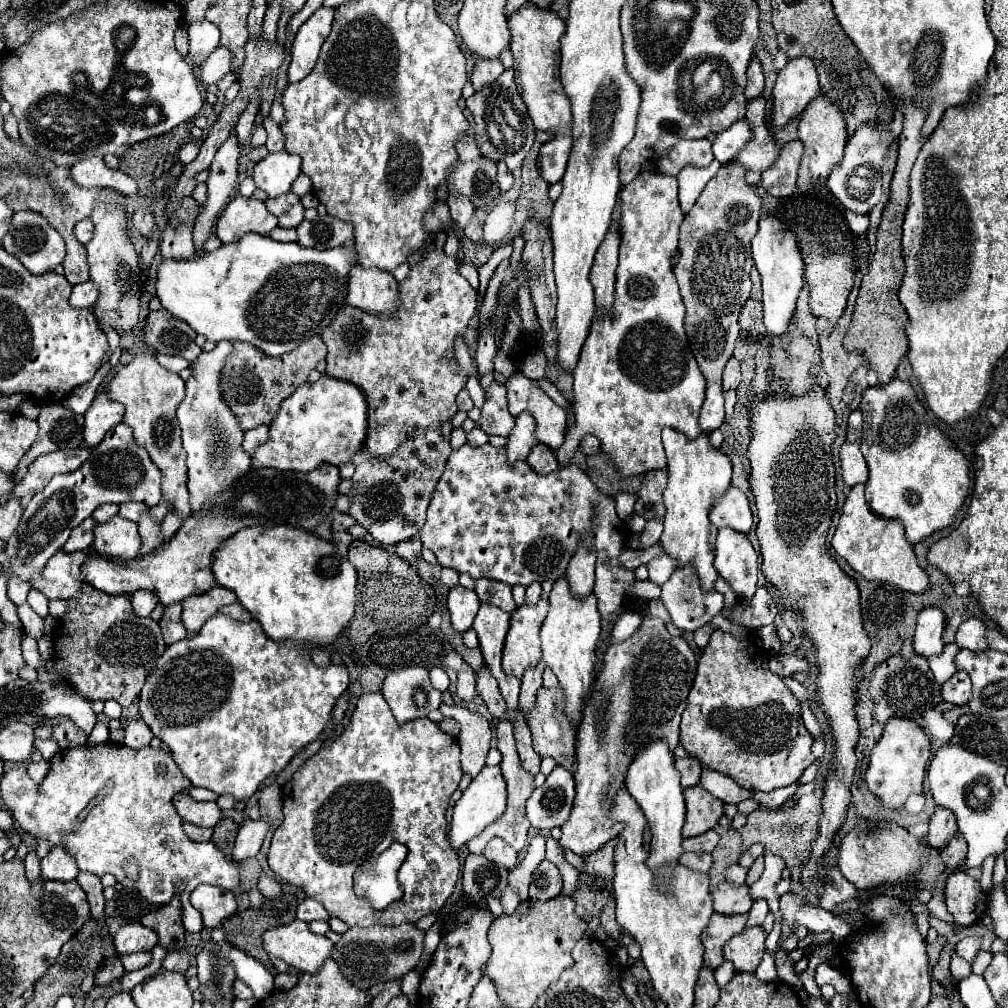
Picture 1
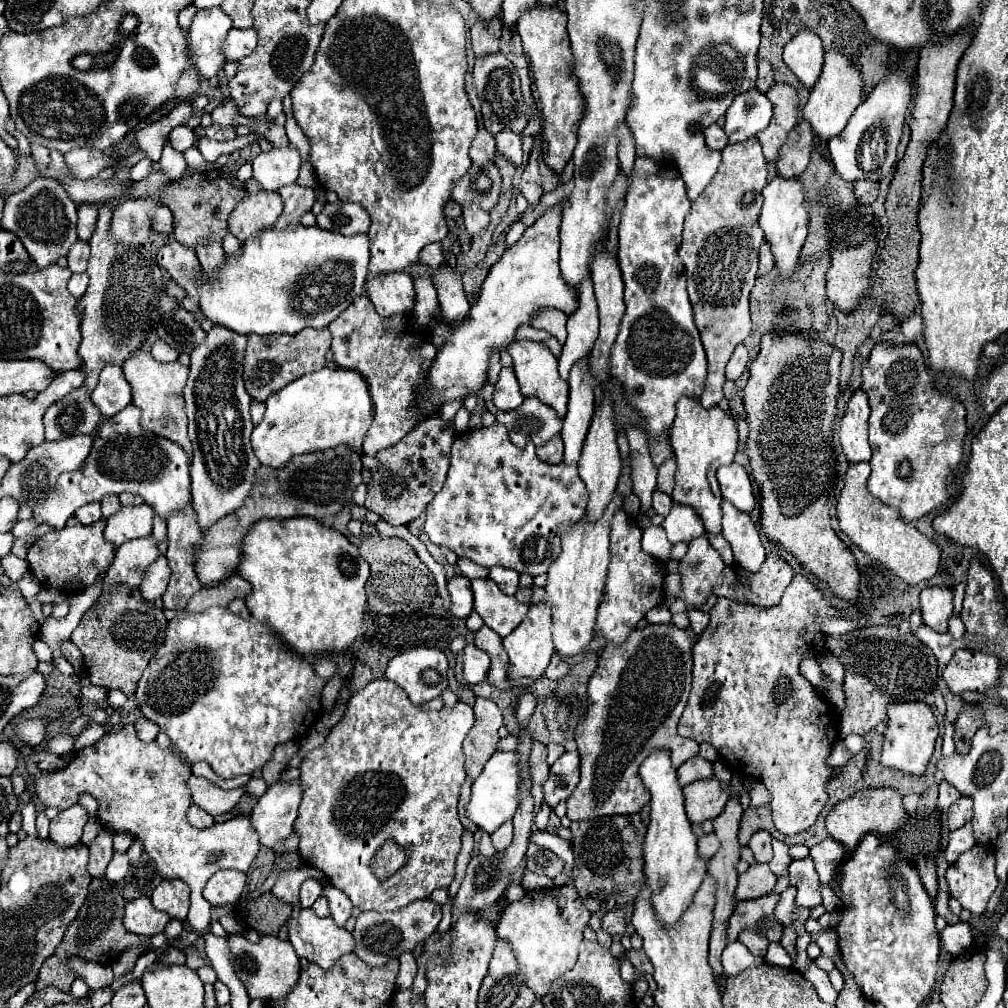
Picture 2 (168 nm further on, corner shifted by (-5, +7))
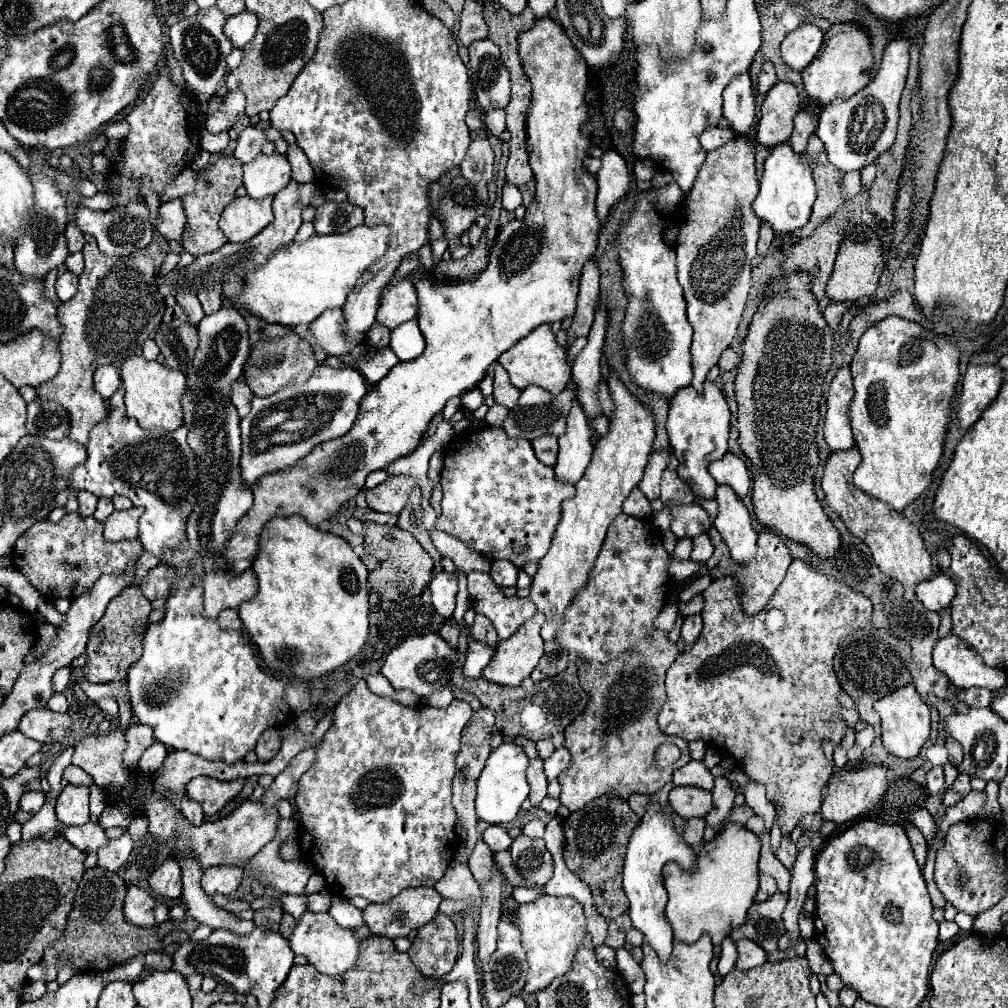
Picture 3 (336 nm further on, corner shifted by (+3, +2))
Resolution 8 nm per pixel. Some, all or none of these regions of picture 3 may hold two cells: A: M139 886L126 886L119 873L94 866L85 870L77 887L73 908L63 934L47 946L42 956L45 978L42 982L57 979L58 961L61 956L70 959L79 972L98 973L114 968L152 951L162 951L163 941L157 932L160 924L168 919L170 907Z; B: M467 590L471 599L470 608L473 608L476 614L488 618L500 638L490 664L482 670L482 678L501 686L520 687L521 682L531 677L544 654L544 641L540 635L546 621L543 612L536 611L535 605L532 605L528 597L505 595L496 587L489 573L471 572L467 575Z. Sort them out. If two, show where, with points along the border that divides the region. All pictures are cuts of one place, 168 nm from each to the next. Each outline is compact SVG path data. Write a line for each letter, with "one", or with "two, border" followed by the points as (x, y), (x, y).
A: two, border (128, 887), (122, 906), (123, 918), (133, 926), (143, 928), (157, 927)
B: two, border (535, 610), (534, 614), (509, 637), (500, 640)

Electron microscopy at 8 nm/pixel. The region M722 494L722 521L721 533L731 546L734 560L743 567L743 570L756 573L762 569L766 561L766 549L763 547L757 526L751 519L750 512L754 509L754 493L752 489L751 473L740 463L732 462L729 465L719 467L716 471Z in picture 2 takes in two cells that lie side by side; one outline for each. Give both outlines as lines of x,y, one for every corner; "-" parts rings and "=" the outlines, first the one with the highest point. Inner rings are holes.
732,462
716,471
722,498
733,503
739,511
750,513
754,509
751,473
740,463
=
722,498
721,533
731,546
734,560
743,570
756,573
766,561
766,549
763,547
757,526
750,513
739,511
733,503

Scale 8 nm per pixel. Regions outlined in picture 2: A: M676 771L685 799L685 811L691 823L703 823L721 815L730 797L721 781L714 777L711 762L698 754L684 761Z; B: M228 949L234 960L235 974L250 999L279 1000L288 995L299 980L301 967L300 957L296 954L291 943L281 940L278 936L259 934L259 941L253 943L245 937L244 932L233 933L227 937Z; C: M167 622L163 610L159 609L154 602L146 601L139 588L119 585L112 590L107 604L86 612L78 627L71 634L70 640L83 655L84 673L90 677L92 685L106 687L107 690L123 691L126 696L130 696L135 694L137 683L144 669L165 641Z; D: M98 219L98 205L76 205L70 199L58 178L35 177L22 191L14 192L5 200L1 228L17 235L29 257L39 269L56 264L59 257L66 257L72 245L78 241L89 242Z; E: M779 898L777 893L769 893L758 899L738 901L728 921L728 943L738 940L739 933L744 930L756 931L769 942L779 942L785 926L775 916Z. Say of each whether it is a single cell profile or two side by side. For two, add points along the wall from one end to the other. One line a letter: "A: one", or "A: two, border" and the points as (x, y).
A: two, border (713, 776), (693, 780), (682, 788)
B: one
C: one
D: two, border (78, 206), (75, 232), (79, 240)
E: one

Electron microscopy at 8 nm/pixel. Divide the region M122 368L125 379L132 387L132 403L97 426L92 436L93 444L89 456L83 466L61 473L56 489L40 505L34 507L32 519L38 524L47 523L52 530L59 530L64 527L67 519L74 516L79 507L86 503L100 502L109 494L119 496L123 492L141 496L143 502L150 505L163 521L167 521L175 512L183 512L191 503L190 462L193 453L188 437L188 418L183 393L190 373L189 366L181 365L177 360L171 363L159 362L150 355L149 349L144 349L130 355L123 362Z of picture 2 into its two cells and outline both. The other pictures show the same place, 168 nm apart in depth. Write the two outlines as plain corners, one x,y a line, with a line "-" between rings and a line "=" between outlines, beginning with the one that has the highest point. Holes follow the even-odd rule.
149,349
139,350
129,356
122,364
125,379
132,387
132,403
140,409
141,428
144,431
170,439
193,458
192,443
188,437
188,418
183,390
185,388
189,366
181,365
175,360
163,363
150,355
=
129,403
118,414
113,415
113,417
101,423
100,426
97,426
97,430
94,431
92,436
93,444
89,456
87,456
83,466
59,475
56,489
49,496
46,496
40,505
34,507
32,519
36,520
38,524
49,524
52,530
59,530
64,527
67,519
74,516
79,507
86,503
100,502
103,497
109,494
119,496
123,492
141,496
143,502
150,505
163,521
167,521
167,518
174,515
175,512
183,512
192,500
191,459
179,444
144,431
140,424
141,414
142,412
138,407
133,403

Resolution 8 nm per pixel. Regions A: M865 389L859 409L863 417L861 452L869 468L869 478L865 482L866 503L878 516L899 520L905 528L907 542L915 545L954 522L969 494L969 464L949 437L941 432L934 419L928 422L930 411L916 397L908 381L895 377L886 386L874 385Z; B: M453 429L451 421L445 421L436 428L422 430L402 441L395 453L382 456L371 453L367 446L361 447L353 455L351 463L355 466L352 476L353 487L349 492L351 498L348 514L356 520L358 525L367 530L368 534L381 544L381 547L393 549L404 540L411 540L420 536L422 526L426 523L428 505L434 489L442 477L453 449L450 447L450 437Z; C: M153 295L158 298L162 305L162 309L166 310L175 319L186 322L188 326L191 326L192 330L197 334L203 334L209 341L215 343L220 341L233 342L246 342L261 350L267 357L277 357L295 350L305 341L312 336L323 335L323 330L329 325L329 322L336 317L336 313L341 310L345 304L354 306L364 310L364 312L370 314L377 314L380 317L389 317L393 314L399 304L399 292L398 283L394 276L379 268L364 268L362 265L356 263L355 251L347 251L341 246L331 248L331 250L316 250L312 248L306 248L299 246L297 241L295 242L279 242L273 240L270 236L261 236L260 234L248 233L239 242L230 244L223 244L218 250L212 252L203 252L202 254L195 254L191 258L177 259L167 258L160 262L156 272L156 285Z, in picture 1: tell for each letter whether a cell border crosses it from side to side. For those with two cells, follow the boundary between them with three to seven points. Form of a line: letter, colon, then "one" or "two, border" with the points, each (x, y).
A: one
B: one
C: two, border (355, 262), (347, 273), (346, 295), (344, 299), (346, 303)

